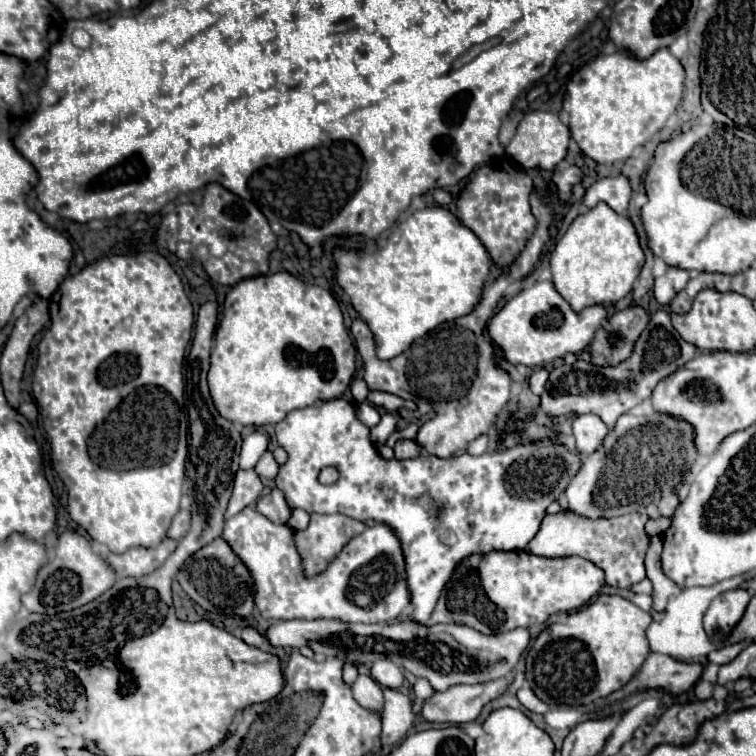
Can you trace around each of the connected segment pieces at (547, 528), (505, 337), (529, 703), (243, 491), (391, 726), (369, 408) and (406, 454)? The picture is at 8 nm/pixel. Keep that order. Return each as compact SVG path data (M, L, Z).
M568 510L560 514L548 514L540 524L538 534L528 542L526 552L546 558L564 558L564 556L586 558L606 572L608 586L630 588L632 584L646 578L644 556L650 542L644 532L646 520L648 516L640 512L632 512L618 518L598 518L598 520L582 518Z
M546 280L522 290L512 300L508 300L504 308L490 320L488 334L502 348L506 360L510 360L512 364L542 366L546 362L562 358L568 352L582 352L590 344L594 332L606 316L608 312L602 304L588 306L580 314L574 312L568 302L558 294L554 284Z
M520 688L520 690L518 690L518 700L520 700L520 704L522 704L524 708L528 708L530 712L536 712L536 714L546 714L548 710L554 708L554 706L542 702L530 688Z
M238 470L234 478L234 492L226 510L226 518L238 514L246 506L250 506L262 492L262 482L260 476L254 470Z
M384 688L384 702L386 704L384 704L384 712L382 712L380 742L384 746L394 746L406 736L406 732L412 728L412 724L418 716L414 716L408 696L400 694L398 690Z
M360 402L360 404L356 404L356 416L358 416L358 420L360 420L362 424L366 424L368 428L372 428L372 426L376 426L376 424L380 422L380 414L378 414L376 406L372 406L370 402Z
M398 440L394 446L394 458L396 460L408 460L408 458L416 458L420 456L422 448L418 446L418 442L410 442L410 440Z

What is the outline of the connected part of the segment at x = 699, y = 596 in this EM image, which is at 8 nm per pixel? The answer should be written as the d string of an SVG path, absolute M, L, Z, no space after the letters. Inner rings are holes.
M710 586L708 588L684 588L680 596L674 598L674 602L668 604L664 612L652 612L652 624L648 628L648 642L652 652L660 652L678 660L698 660L704 658L712 646L708 644L706 632L702 628L702 616L708 610L712 598L710 598Z

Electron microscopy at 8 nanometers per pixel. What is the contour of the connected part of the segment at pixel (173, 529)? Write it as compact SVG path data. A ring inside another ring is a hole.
M180 510L172 520L168 536L174 540L180 540L188 532L188 528L190 528L190 510Z

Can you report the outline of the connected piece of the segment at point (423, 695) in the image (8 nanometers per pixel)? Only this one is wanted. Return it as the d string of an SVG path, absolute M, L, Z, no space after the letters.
M418 678L414 684L414 694L416 694L416 702L422 704L424 700L428 700L434 694L434 688L430 686L430 682L426 678Z

